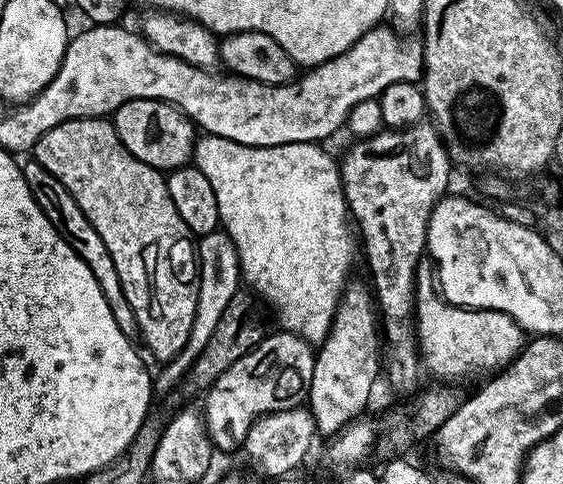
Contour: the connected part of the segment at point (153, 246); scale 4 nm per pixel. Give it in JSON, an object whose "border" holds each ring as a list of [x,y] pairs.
{"border":[[[105,117],[72,119],[60,123],[60,127],[52,127],[52,131],[48,131],[48,135],[36,143],[32,157],[42,164],[44,171],[52,171],[52,175],[56,175],[56,179],[68,187],[72,199],[76,199],[88,223],[92,223],[96,235],[104,239],[104,247],[108,247],[108,255],[112,255],[112,263],[116,263],[116,275],[120,275],[124,299],[128,299],[128,307],[132,307],[136,315],[140,341],[146,344],[145,352],[150,352],[158,363],[173,360],[180,351],[184,351],[192,332],[199,266],[196,238],[184,219],[180,219],[180,211],[176,211],[172,195],[168,195],[163,170],[153,169],[148,163],[136,159],[136,155],[132,155],[132,151],[120,143],[113,120]]]}

